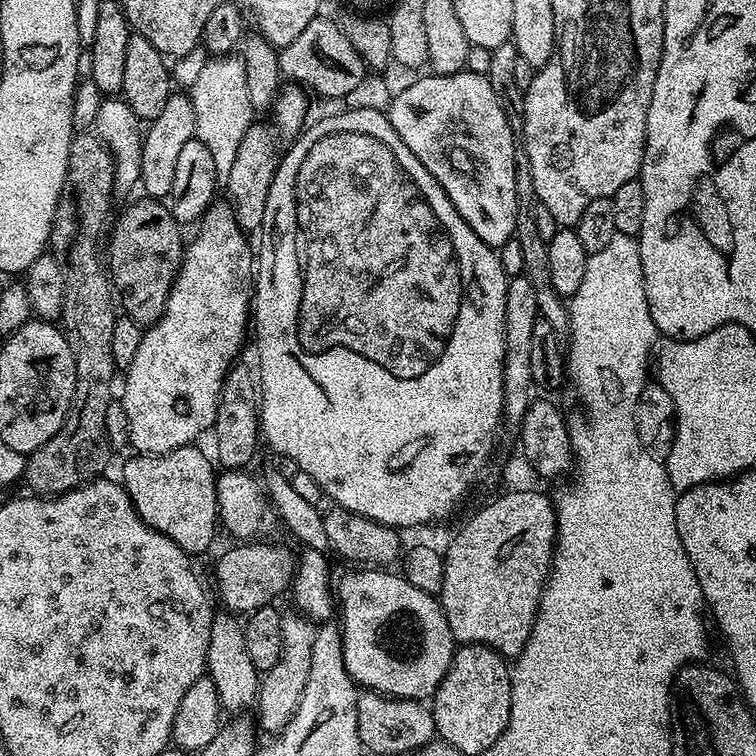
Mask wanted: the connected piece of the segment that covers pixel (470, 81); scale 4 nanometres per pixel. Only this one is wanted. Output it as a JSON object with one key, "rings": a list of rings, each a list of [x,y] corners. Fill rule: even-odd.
{"rings":[[[467,70],[449,76],[427,74],[421,80],[405,86],[392,98],[386,115],[394,126],[398,138],[406,142],[408,149],[426,166],[429,174],[442,186],[458,214],[493,250],[499,250],[516,235],[515,198],[516,152],[518,156],[518,136],[512,132],[507,115],[500,105],[500,97],[494,92],[487,76],[479,76]]]}

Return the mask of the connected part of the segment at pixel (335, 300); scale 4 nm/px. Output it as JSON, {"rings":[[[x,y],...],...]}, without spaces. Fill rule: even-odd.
{"rings":[[[332,128],[332,132],[324,132],[324,136],[316,136],[314,147],[310,149],[310,154],[306,154],[306,162],[302,162],[302,170],[298,170],[296,213],[298,214],[298,226],[300,227],[300,235],[302,237],[302,267],[304,269],[304,289],[302,290],[302,298],[300,299],[300,319],[296,322],[296,331],[300,334],[301,346],[304,347],[307,352],[324,352],[328,348],[354,350],[354,354],[362,354],[362,358],[370,358],[370,362],[382,366],[387,370],[389,376],[397,376],[399,380],[413,380],[415,376],[421,376],[442,354],[444,342],[452,333],[452,327],[458,318],[460,297],[462,295],[460,267],[456,261],[456,255],[452,249],[450,238],[442,230],[438,218],[434,218],[434,210],[430,210],[430,206],[422,198],[422,194],[418,190],[418,181],[412,177],[412,172],[408,172],[408,168],[404,168],[404,164],[400,164],[400,156],[396,156],[396,152],[392,152],[392,144],[384,144],[384,140],[380,140],[380,136],[372,136],[372,132],[344,132],[344,128]]]}

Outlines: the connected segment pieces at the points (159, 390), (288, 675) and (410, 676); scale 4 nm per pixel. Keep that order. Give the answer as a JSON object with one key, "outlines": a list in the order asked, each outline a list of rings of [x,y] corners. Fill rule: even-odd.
{"outlines":[[[[213,202],[208,208],[203,218],[198,221],[198,227],[195,229],[196,237],[191,241],[187,241],[184,258],[180,261],[180,269],[176,275],[176,280],[172,283],[172,289],[168,295],[168,301],[164,307],[164,313],[155,324],[144,328],[144,337],[142,343],[138,346],[138,354],[134,354],[134,362],[130,362],[130,366],[126,369],[128,376],[124,380],[124,397],[122,403],[126,410],[126,418],[128,419],[128,444],[131,445],[137,453],[153,456],[154,454],[162,454],[169,452],[175,448],[187,448],[196,440],[204,431],[211,429],[216,423],[216,411],[218,410],[218,402],[220,401],[220,391],[224,385],[224,379],[229,368],[232,367],[236,356],[240,352],[240,347],[244,344],[244,331],[250,328],[250,305],[254,300],[254,248],[248,245],[249,237],[246,235],[239,222],[236,221],[236,215],[232,209],[231,203]]],[[[290,614],[284,616],[282,622],[282,654],[278,662],[269,672],[263,673],[260,687],[257,688],[255,708],[258,708],[256,720],[264,731],[279,733],[288,724],[288,720],[301,700],[302,690],[306,686],[306,678],[310,675],[310,650],[314,650],[314,634],[317,625],[303,614]]],[[[392,570],[352,571],[356,572],[348,572],[338,580],[338,623],[346,670],[361,689],[403,700],[427,701],[435,696],[442,678],[446,678],[458,647],[439,599],[418,590],[418,586],[410,586],[403,574],[395,576]]]]}

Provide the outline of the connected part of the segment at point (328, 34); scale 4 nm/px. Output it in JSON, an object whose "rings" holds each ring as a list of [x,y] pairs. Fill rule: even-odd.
{"rings":[[[324,19],[310,22],[310,26],[290,42],[290,46],[279,49],[280,74],[285,81],[303,86],[317,97],[345,97],[365,78],[366,69],[358,50],[354,50],[339,23],[335,19]]]}

